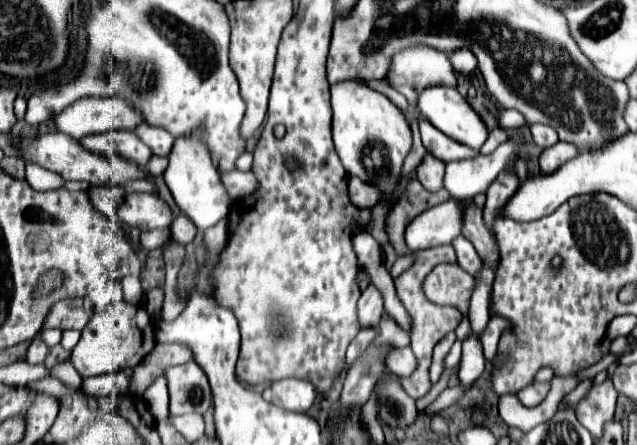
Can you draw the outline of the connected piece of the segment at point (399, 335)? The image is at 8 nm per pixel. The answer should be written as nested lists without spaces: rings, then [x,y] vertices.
[[[383,313],[381,317],[381,323],[377,325],[379,329],[379,337],[375,341],[375,345],[381,345],[381,343],[391,343],[391,345],[399,345],[399,347],[409,347],[411,339],[409,339],[409,333],[403,331],[387,313]]]

